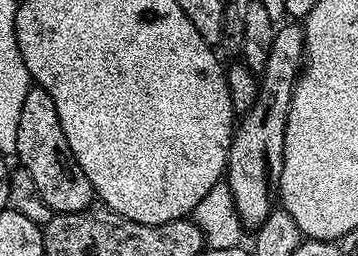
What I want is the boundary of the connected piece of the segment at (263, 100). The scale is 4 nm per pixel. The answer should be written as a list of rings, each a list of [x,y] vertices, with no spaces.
[[[283,23],[276,28],[269,59],[258,78],[259,94],[256,102],[247,113],[238,118],[235,136],[231,138],[225,183],[233,195],[237,215],[251,231],[259,229],[273,210],[273,198],[283,170],[285,123],[295,94],[295,85],[305,68],[304,47],[302,24]]]

